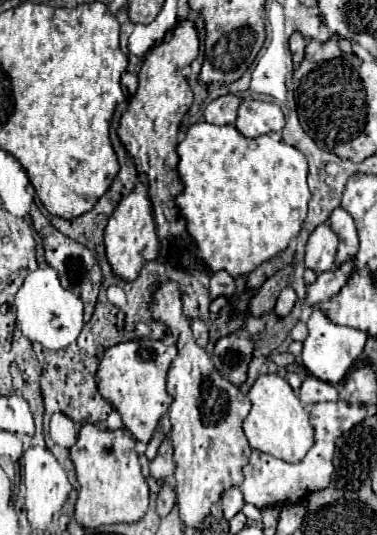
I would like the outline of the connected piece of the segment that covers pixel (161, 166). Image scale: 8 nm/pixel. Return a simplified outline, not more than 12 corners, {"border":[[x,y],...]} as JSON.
{"border":[[179,22],[139,70],[119,138],[157,222],[159,258],[207,272],[175,198],[177,134],[199,54]]}

